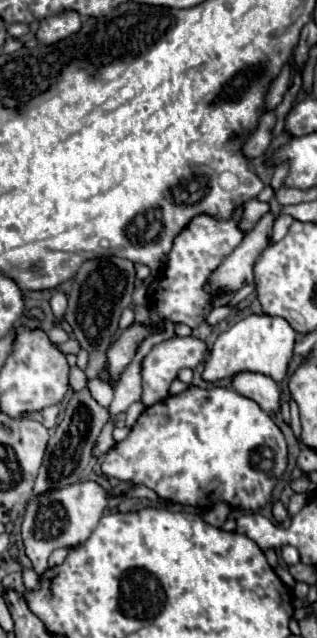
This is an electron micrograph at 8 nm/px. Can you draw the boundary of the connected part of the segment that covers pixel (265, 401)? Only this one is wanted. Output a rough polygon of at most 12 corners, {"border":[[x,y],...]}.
{"border":[[242,372],[236,392],[266,412],[280,410],[280,390],[270,376]]}

